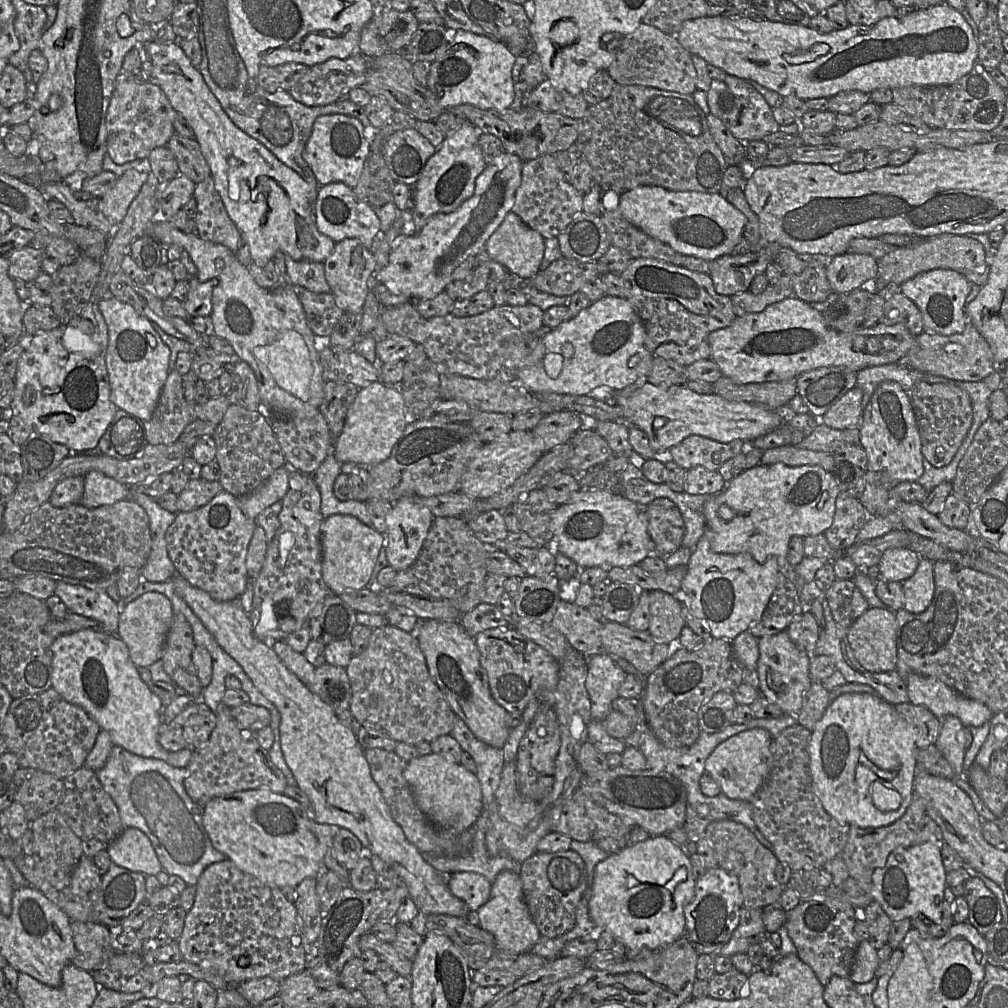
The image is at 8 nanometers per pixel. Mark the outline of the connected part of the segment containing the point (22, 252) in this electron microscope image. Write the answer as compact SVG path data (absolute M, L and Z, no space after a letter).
M33 245L14 250L6 254L6 257L12 279L22 279L28 283L42 272L43 253Z

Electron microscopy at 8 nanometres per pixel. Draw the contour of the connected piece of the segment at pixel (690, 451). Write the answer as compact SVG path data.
M690 435L674 445L664 455L664 464L672 459L685 470L703 466L710 471L718 471L728 460L747 448L742 440L721 443L700 435Z

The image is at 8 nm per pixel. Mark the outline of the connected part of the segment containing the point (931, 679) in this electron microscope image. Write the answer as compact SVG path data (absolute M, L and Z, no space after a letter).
M912 673L906 679L909 702L929 709L940 721L947 715L957 717L964 727L979 727L989 722L994 713L983 703L967 698L934 676Z

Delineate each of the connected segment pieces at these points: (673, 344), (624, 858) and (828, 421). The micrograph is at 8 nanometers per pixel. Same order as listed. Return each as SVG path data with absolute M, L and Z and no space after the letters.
M637 258L627 266L627 268L620 274L620 277L624 284L624 298L626 298L629 301L629 303L633 306L636 313L643 322L647 332L646 345L647 348L652 352L654 357L671 359L685 367L689 366L690 364L698 360L711 359L711 348L708 342L709 334L715 330L730 326L737 317L734 312L731 297L721 295L716 292L709 274L691 271L686 268L674 266L672 264L653 258Z
M667 835L651 836L648 840L630 844L599 862L594 871L589 915L598 930L607 930L630 952L659 950L686 936L685 908L693 899L696 879L689 855Z
M854 387L846 392L819 418L820 423L833 429L843 430L860 426L863 394Z

